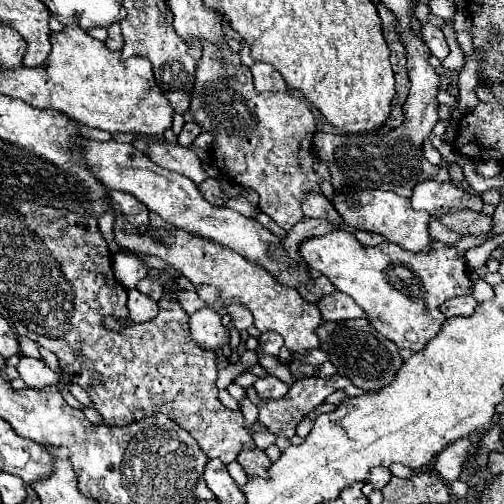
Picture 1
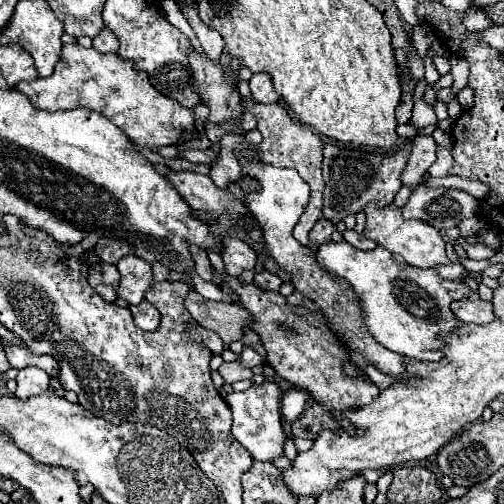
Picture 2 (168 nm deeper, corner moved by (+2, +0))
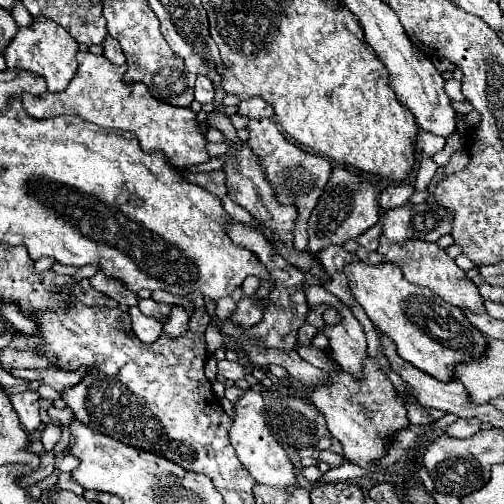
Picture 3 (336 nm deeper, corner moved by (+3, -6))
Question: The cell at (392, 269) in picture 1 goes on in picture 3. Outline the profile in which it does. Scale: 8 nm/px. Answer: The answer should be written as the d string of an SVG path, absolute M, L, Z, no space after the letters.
M354 261L344 267L348 277L348 287L356 301L364 307L366 315L384 331L398 347L398 355L418 367L420 371L440 379L454 379L454 365L480 357L486 347L486 337L468 323L464 313L440 299L432 289L420 287L404 279L400 267L394 263L368 265L364 261Z

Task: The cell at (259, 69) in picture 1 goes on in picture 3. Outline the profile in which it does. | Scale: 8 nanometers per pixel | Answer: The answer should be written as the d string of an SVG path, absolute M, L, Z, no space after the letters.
M250 97L250 99L242 99L240 101L238 115L250 117L250 119L256 119L256 117L274 117L274 109L262 97Z

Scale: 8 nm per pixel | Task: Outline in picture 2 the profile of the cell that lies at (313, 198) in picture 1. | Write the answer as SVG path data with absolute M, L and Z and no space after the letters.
M319 219L313 227L313 231L309 233L309 239L315 245L323 245L323 243L329 243L329 241L341 241L343 235L337 231L337 227L331 221Z

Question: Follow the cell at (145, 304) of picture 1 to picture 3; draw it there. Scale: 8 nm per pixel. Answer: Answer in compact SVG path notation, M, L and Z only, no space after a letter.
M138 307L130 309L130 319L132 319L132 329L142 343L154 343L162 335L162 323L142 315Z

